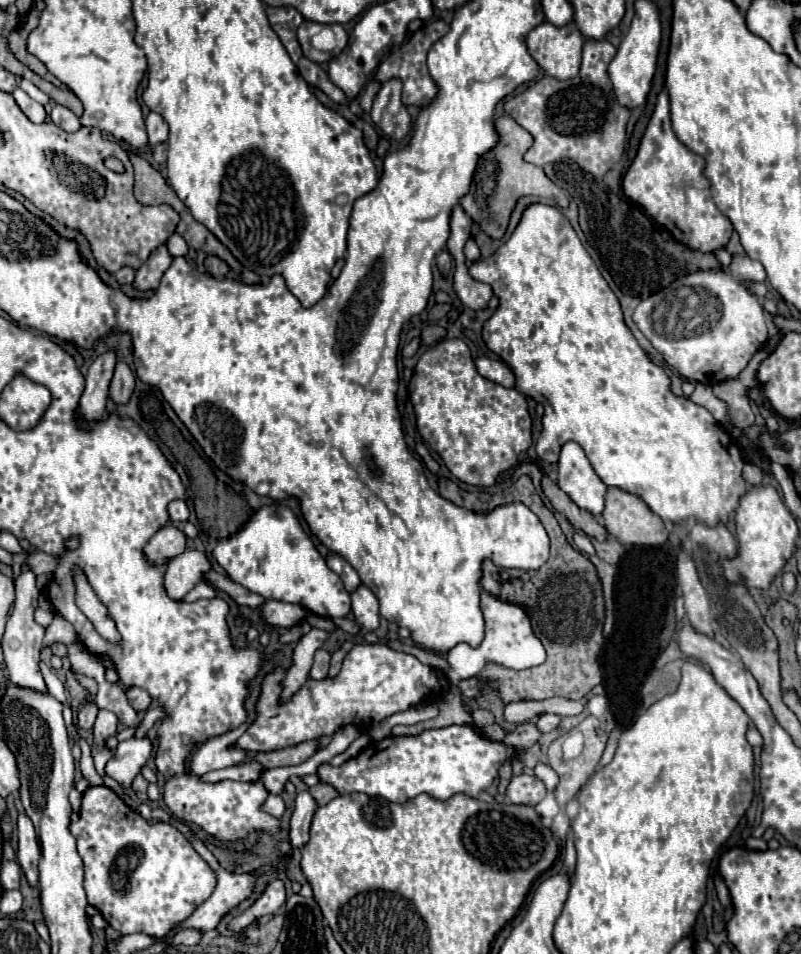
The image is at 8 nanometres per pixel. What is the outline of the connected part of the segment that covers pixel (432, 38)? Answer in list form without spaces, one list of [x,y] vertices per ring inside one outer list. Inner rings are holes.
[[[435,19],[435,21],[425,23],[419,31],[415,31],[399,49],[395,49],[395,51],[379,65],[375,77],[377,77],[381,83],[385,83],[385,81],[389,81],[389,79],[395,79],[395,77],[401,79],[401,83],[403,83],[403,105],[423,107],[423,105],[427,105],[427,103],[437,95],[437,87],[435,87],[435,83],[433,83],[433,79],[429,77],[425,59],[427,59],[427,51],[431,49],[431,45],[433,45],[435,41],[439,41],[439,39],[447,33],[447,29],[449,29],[449,25],[447,25],[445,21],[441,21],[441,19]]]

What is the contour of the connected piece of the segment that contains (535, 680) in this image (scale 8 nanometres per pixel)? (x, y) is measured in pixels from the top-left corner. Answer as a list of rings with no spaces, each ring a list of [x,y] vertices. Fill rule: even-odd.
[[[439,477],[439,493],[453,501],[459,507],[473,509],[473,511],[489,511],[497,505],[523,501],[543,523],[551,539],[551,557],[549,561],[537,571],[523,571],[523,569],[503,569],[495,567],[491,561],[483,563],[483,589],[501,601],[511,601],[515,605],[523,605],[527,615],[531,617],[531,625],[537,635],[543,635],[543,645],[547,651],[547,661],[539,667],[513,671],[503,665],[485,665],[479,673],[479,681],[495,691],[503,703],[511,701],[539,701],[547,697],[567,697],[567,699],[581,699],[585,697],[595,685],[601,683],[601,649],[603,649],[603,587],[597,575],[595,565],[589,561],[587,555],[581,551],[571,551],[569,541],[565,539],[559,523],[555,521],[553,513],[543,505],[541,497],[535,493],[535,487],[529,477],[521,477],[509,489],[489,493],[487,491],[463,491],[459,483],[453,483],[447,477]],[[573,561],[573,573],[571,573]]]

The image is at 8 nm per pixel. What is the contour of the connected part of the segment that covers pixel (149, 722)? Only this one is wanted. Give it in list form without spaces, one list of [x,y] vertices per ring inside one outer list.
[[[160,706],[151,707],[151,709],[149,709],[146,712],[143,721],[141,722],[141,724],[139,725],[134,734],[134,737],[136,738],[144,737],[147,734],[147,732],[154,726],[154,724],[158,720],[162,719],[164,716],[165,712],[163,711],[162,707]]]

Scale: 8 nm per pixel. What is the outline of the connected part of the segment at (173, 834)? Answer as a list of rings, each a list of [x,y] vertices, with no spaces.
[[[89,787],[83,793],[81,813],[77,823],[71,823],[71,833],[77,839],[77,851],[85,865],[87,901],[101,911],[105,921],[119,933],[149,933],[165,937],[173,925],[187,919],[215,889],[213,869],[199,857],[193,845],[169,823],[149,823],[133,811],[109,787]]]

